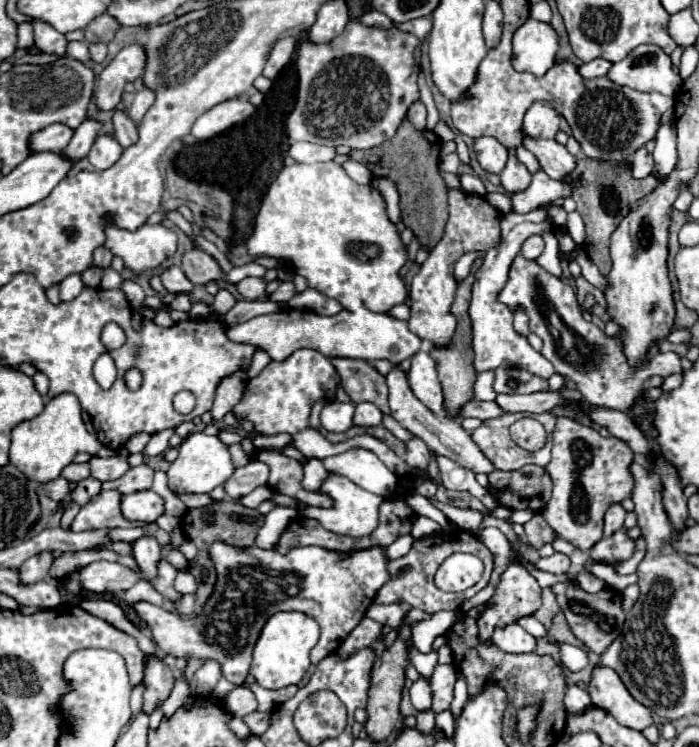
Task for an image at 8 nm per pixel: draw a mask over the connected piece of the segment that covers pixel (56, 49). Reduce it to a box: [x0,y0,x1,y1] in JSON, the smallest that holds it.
[32,19,68,55]

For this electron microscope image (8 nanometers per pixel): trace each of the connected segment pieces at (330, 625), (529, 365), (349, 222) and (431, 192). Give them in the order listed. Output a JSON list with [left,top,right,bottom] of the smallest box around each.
[[132,543,388,685],[470,207,554,379],[246,161,408,311],[350,119,448,249]]

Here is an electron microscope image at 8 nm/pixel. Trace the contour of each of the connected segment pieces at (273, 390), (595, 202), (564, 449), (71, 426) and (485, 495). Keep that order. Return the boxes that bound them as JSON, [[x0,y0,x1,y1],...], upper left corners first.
[[234,349,340,435],[566,157,658,275],[542,417,634,551],[10,393,102,483],[436,455,498,511]]

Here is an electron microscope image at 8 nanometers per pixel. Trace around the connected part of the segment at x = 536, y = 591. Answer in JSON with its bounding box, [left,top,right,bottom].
[478,565,542,641]

